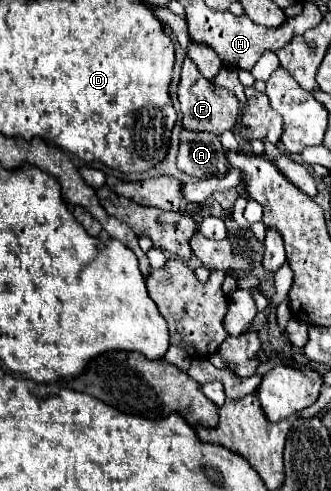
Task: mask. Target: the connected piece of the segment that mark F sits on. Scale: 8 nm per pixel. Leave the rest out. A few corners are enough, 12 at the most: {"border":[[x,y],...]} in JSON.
{"border":[[184,57],[178,99],[184,129],[220,135],[240,117],[238,99],[214,91]]}

